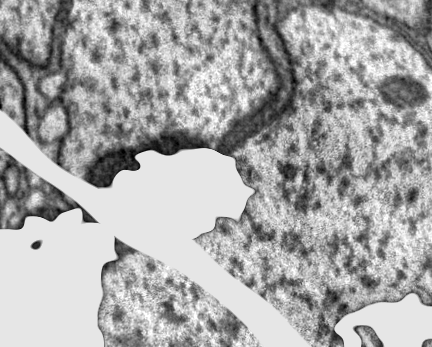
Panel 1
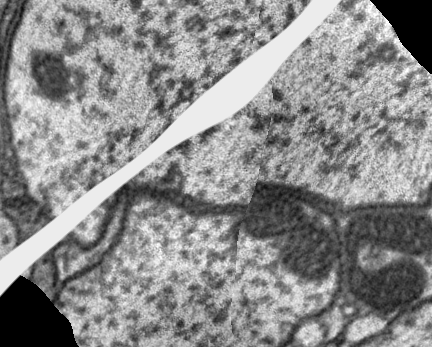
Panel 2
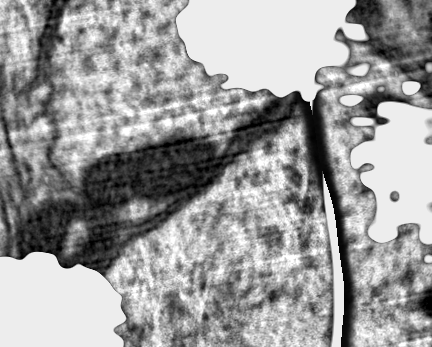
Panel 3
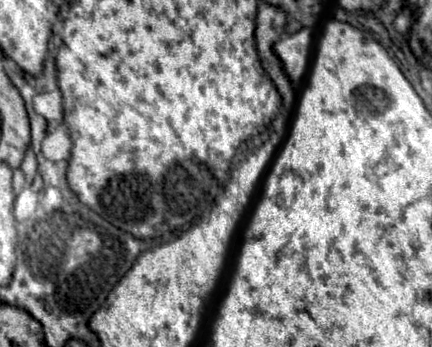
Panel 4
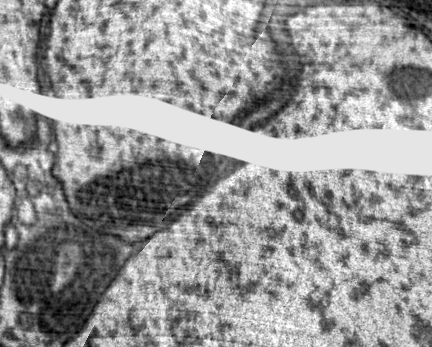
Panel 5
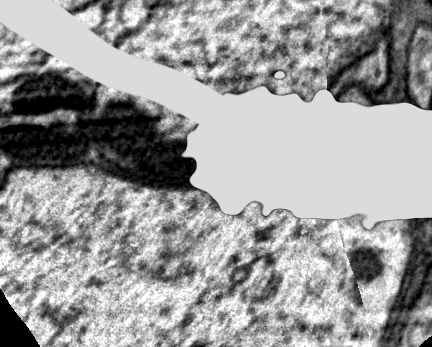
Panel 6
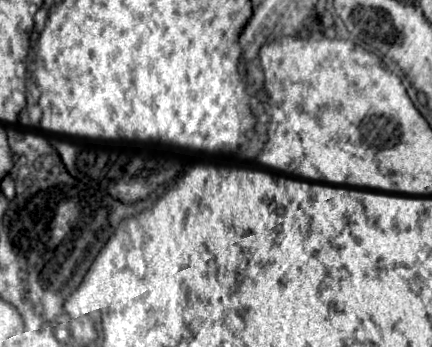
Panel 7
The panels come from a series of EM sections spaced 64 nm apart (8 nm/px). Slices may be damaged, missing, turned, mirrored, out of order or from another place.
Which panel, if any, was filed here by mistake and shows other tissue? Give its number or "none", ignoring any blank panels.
none

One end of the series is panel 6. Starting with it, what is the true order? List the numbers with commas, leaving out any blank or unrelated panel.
6, 2, 4, 1, 3, 7, 5

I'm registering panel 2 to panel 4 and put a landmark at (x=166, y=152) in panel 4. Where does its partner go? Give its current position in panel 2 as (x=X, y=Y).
(x=247, y=247)

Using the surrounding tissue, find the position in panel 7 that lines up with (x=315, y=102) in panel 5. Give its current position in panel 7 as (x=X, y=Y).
(x=288, y=150)

